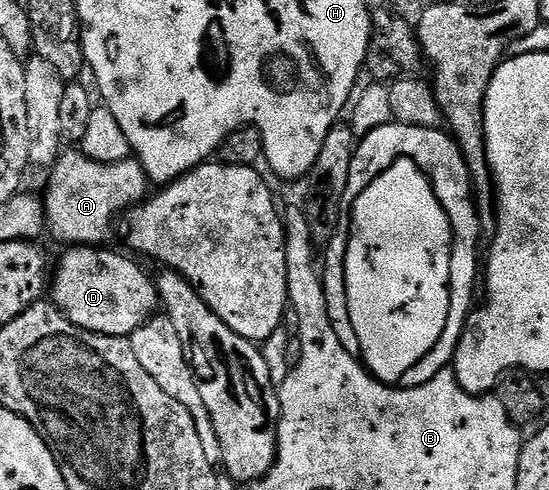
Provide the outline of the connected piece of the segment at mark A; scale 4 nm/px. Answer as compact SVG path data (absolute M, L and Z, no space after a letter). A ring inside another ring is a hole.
M72 147L61 152L56 164L51 166L48 177L48 190L42 193L42 200L47 221L47 232L65 241L68 247L100 247L112 233L112 224L116 216L127 214L128 210L141 204L149 196L150 182L144 166L135 159L119 161L118 163L98 163L90 159L79 148Z

